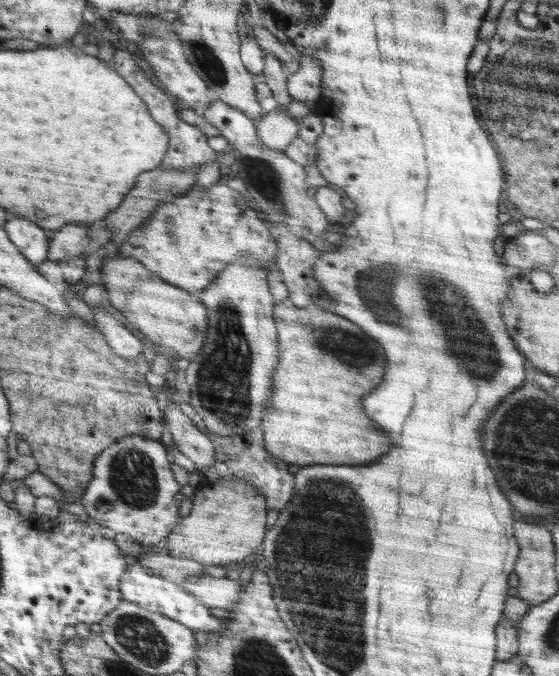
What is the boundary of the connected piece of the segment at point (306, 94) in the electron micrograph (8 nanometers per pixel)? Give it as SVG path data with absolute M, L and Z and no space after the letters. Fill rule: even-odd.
M299 53L302 65L298 72L287 77L287 91L292 100L304 102L311 110L314 103L321 97L322 65L310 55Z

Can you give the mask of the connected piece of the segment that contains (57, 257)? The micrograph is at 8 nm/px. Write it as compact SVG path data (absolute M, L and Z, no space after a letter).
M88 224L64 226L50 241L50 262L70 259L82 255L90 244Z

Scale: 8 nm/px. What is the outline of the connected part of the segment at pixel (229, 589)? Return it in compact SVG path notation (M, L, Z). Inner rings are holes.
M209 575L187 578L181 587L209 608L224 610L234 608L240 602L240 592L244 590L240 581Z

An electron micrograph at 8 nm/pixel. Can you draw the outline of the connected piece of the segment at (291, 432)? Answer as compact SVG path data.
M286 297L275 303L273 317L278 332L278 366L272 378L270 412L262 418L264 448L298 467L312 464L368 464L388 452L390 440L378 432L378 424L362 414L360 398L382 382L384 354L380 346L350 320L314 306L296 308Z

